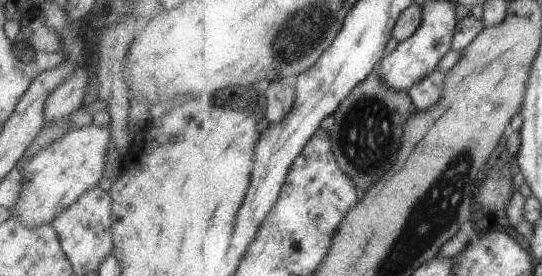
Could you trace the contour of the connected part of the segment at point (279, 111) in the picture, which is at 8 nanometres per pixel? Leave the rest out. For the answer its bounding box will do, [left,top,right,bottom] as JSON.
[265,82,297,124]

